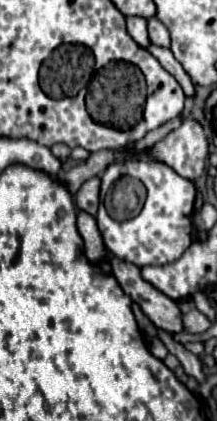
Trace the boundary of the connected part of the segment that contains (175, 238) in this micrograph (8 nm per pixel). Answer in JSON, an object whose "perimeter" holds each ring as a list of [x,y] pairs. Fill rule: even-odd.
{"perimeter":[[[140,157],[140,159],[126,159],[120,165],[112,165],[106,171],[106,175],[101,177],[100,195],[102,195],[102,185],[104,189],[110,189],[110,183],[114,183],[114,179],[118,179],[118,175],[122,173],[128,177],[140,179],[148,191],[148,199],[142,211],[128,221],[116,221],[106,213],[104,207],[98,207],[96,222],[108,251],[116,255],[118,259],[130,261],[138,267],[166,265],[180,259],[184,251],[188,249],[188,245],[192,245],[194,241],[194,225],[192,225],[194,195],[196,195],[194,183],[180,177],[176,171],[172,171],[164,163]]]}

